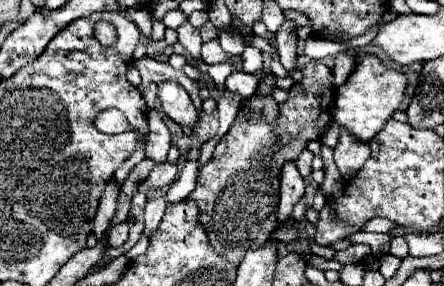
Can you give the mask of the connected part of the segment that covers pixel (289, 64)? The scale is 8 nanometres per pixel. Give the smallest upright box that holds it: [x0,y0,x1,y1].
[275,20,297,70]

